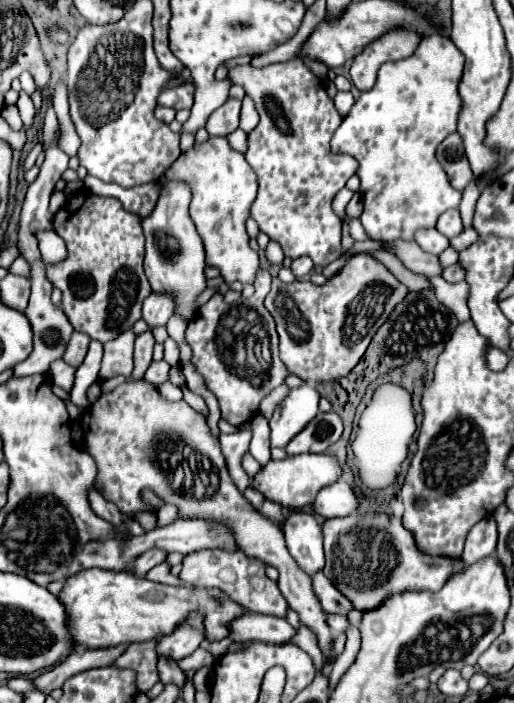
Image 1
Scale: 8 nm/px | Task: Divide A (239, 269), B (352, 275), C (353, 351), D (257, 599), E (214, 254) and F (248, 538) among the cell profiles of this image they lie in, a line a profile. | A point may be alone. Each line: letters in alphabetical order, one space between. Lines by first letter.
A E
B C
D
F

